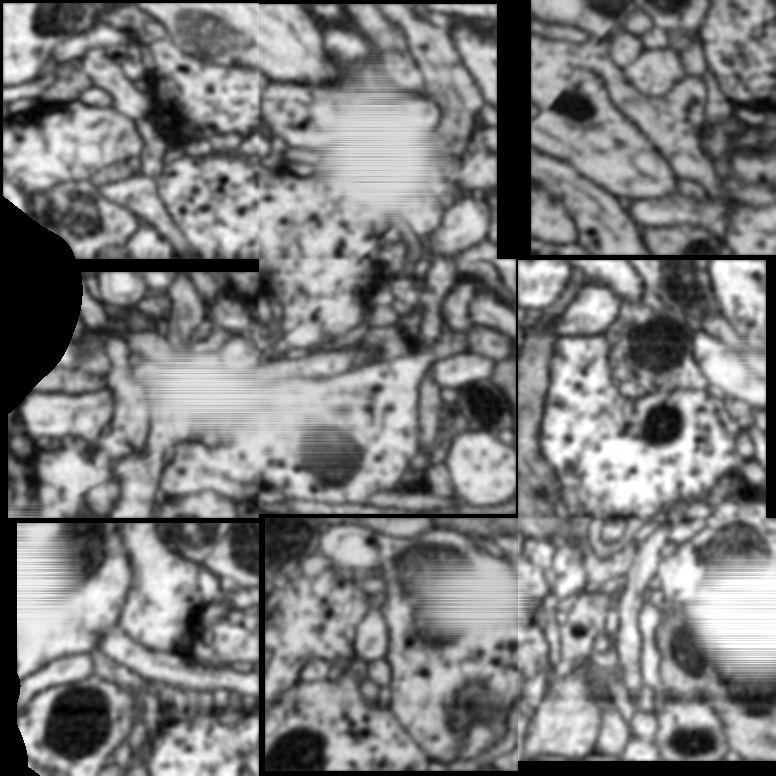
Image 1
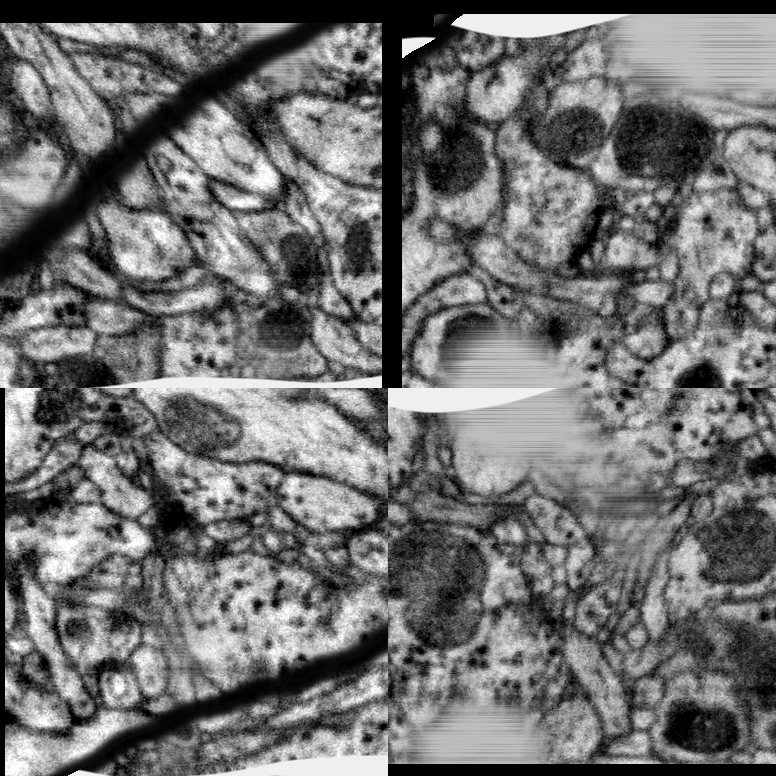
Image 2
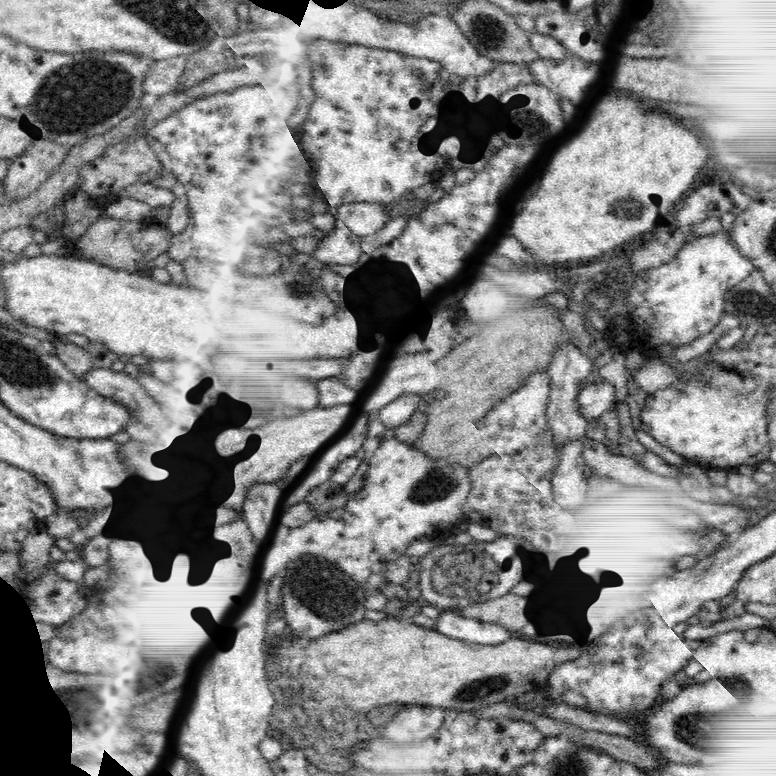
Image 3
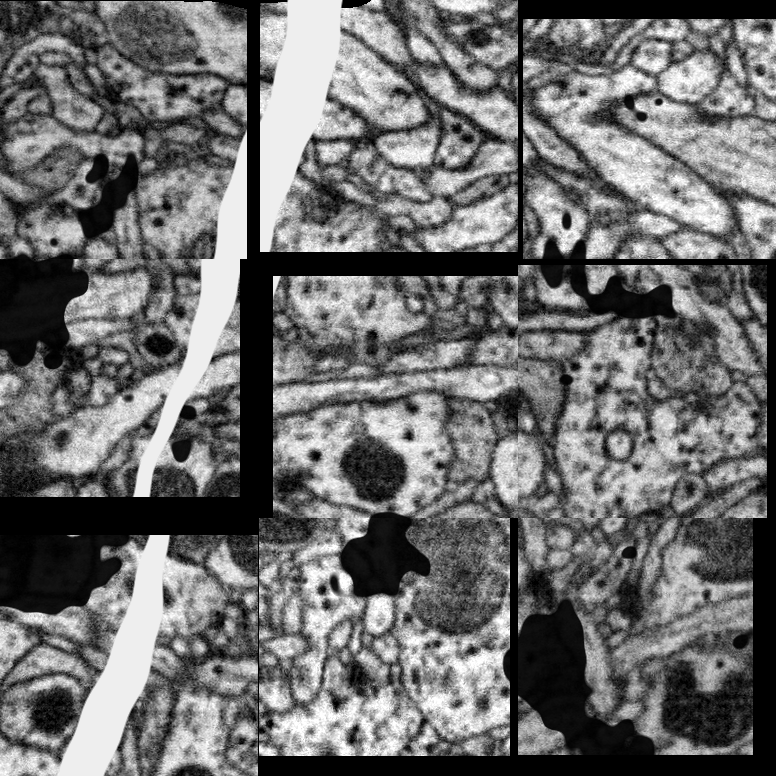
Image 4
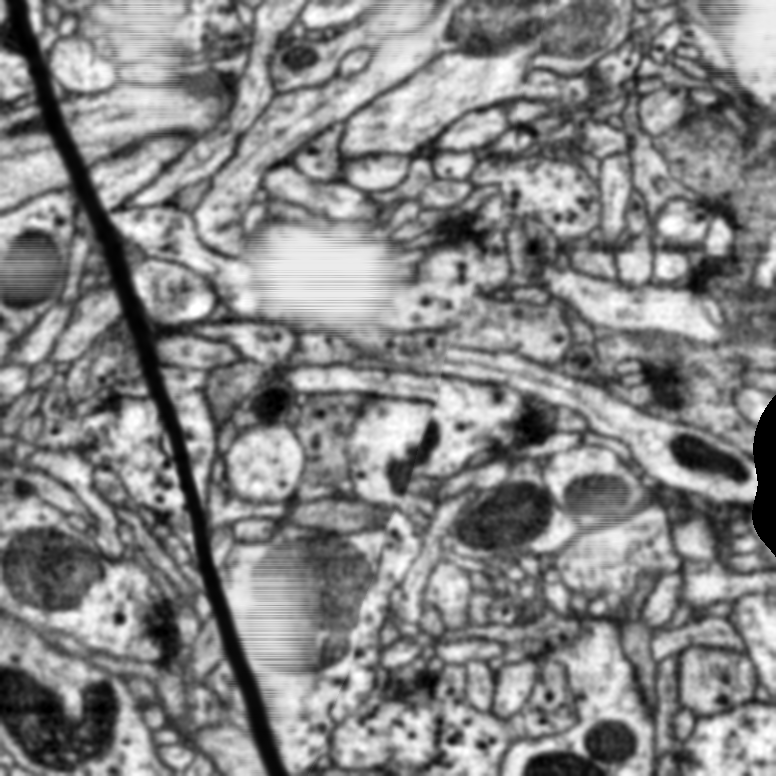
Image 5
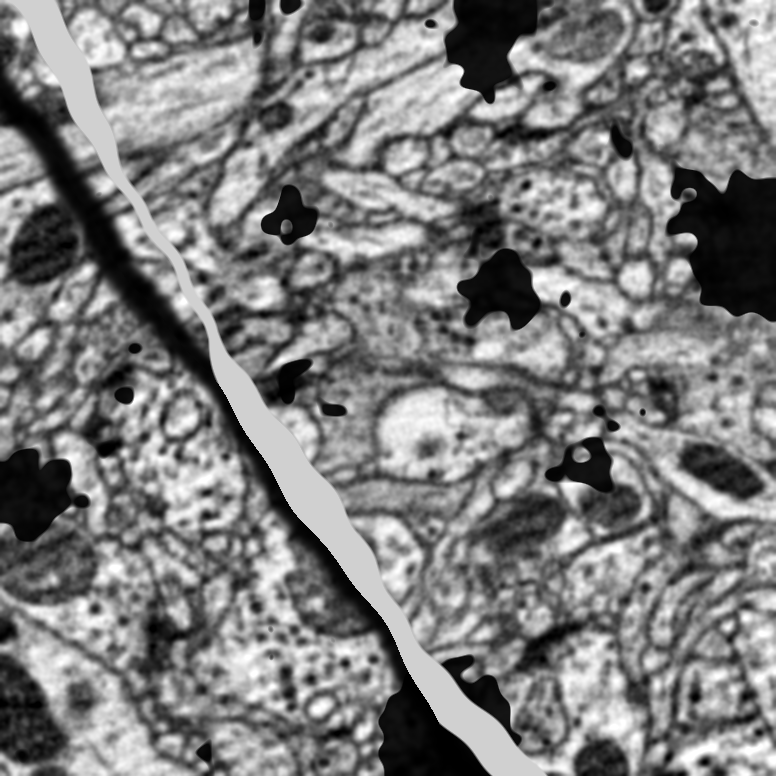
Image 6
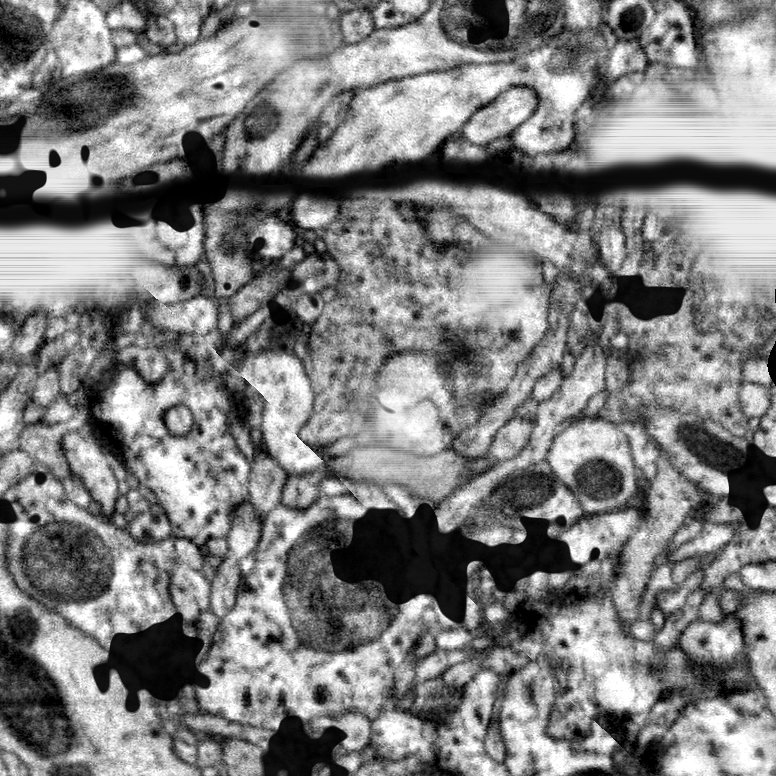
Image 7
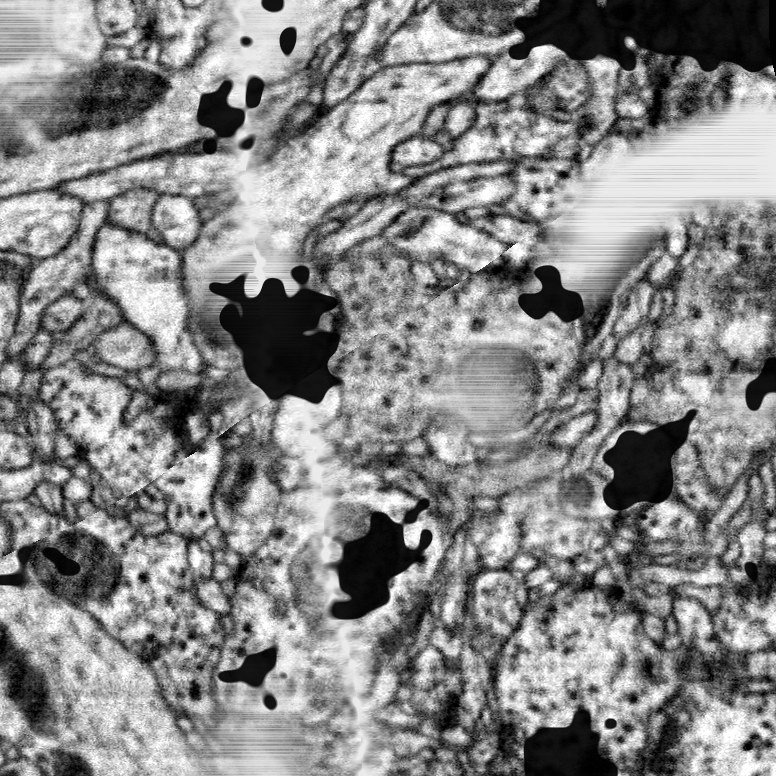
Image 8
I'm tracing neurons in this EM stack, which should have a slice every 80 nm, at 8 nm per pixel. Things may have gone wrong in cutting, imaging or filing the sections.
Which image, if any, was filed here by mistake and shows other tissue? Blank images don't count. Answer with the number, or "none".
3

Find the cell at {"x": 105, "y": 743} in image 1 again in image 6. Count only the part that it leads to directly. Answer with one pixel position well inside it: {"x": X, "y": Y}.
{"x": 708, "y": 693}

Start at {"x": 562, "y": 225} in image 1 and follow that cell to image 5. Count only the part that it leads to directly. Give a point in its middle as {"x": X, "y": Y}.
{"x": 477, "y": 17}

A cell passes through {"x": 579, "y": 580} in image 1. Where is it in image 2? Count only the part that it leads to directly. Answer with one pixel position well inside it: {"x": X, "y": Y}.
{"x": 558, "y": 524}

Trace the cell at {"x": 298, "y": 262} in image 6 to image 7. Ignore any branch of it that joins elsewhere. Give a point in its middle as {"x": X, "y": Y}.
{"x": 312, "y": 210}

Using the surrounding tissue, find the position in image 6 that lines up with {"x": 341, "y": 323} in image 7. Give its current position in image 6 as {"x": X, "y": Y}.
{"x": 352, "y": 373}

